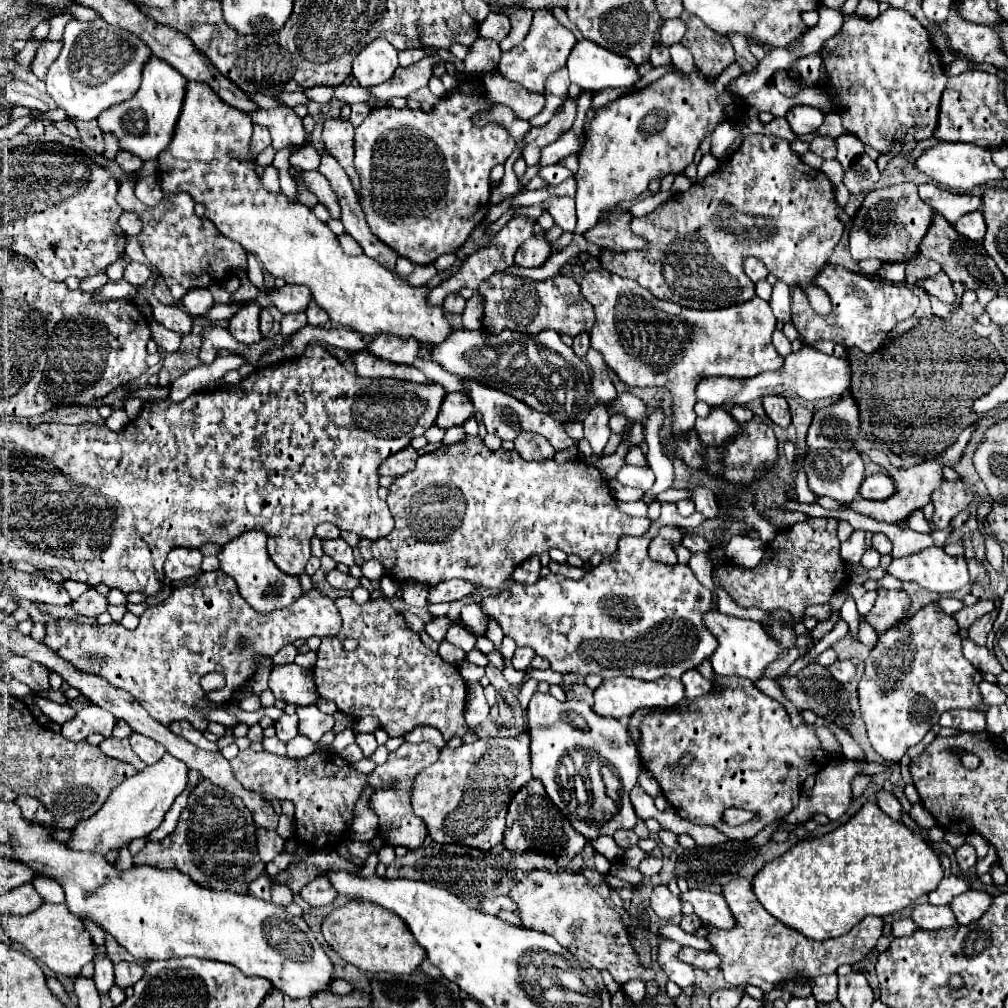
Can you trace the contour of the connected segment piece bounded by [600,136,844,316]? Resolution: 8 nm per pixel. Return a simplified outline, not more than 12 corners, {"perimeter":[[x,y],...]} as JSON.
{"perimeter":[[746,136],[718,170],[634,218],[644,250],[602,268],[658,300],[756,296],[742,260],[816,284],[842,238],[832,182]]}

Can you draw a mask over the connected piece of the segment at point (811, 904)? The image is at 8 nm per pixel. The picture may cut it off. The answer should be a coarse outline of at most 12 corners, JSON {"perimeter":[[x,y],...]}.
{"perimeter":[[878,804],[752,880],[812,940],[912,906],[938,854]]}

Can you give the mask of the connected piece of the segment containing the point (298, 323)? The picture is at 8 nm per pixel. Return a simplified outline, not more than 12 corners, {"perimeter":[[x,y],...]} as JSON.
{"perimeter":[[304,312],[286,314],[280,322],[280,334],[292,332],[306,326]]}

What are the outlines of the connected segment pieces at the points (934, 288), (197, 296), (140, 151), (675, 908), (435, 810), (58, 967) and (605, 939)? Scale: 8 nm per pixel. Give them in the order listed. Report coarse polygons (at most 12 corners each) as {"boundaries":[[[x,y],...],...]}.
{"boundaries":[[[944,272],[918,282],[922,290],[946,304],[956,302]],[[198,288],[182,298],[188,314],[206,316],[212,294]],[[152,56],[138,92],[98,116],[120,148],[168,148],[186,80]],[[654,886],[650,908],[670,920],[682,912],[682,900],[668,886]],[[480,738],[412,784],[438,844],[490,850],[532,780],[530,738]],[[64,904],[2,918],[52,972],[78,976],[94,940]],[[534,870],[510,890],[552,934],[620,986],[648,982],[620,914],[582,874]]]}

